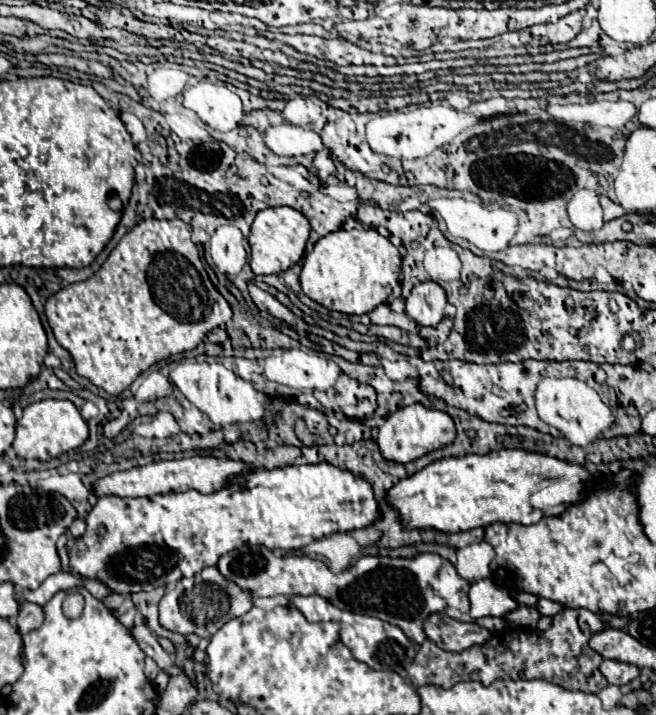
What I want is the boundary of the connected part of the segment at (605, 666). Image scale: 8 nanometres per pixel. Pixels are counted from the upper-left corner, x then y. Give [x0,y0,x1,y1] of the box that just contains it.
[600,660,640,686]

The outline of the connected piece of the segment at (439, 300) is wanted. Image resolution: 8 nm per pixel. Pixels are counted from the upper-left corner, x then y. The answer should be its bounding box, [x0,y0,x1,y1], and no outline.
[406,280,446,326]

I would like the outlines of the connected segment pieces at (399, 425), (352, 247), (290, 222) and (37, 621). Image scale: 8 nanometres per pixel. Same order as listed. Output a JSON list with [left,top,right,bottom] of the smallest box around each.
[[378,404,456,464],[300,228,400,314],[248,206,310,274],[18,602,44,634]]

